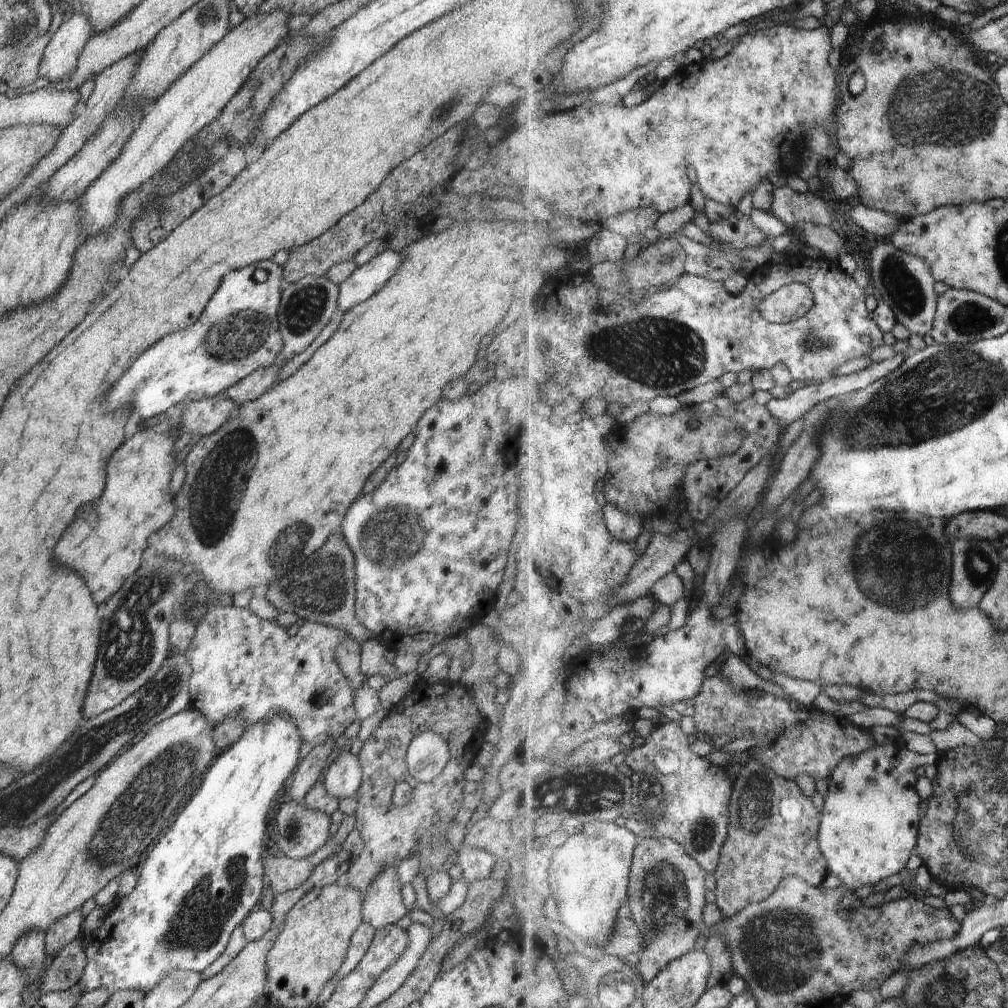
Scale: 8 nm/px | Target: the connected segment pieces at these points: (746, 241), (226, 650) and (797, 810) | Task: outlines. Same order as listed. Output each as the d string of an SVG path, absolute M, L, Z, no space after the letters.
M738 208L734 209L729 218L711 223L710 232L707 234L714 240L737 250L750 246L758 248L769 240L769 237L754 225L751 216L746 216Z
M216 603L216 606L202 617L202 622L196 627L196 634L192 642L190 642L188 648L184 649L184 656L188 658L188 664L190 664L190 668L192 668L192 674L188 682L191 700L190 706L196 708L198 712L202 712L202 715L206 716L206 720L210 722L210 726L214 727L218 726L222 720L226 720L228 716L238 714L238 712L242 714L244 722L246 722L248 726L252 726L252 724L256 724L256 722L260 722L260 720L264 720L264 718L268 718L268 716L272 716L272 714L274 714L274 716L282 716L282 710L284 710L284 718L286 718L286 720L290 718L290 720L294 722L294 726L298 728L298 734L300 734L302 742L306 742L308 746L312 746L312 748L322 746L328 738L332 738L332 740L336 740L342 744L344 741L344 730L356 720L354 692L352 692L348 680L346 680L346 677L342 674L342 670L340 670L340 667L336 664L336 660L334 660L334 652L336 652L336 648L340 646L340 642L342 642L346 636L349 636L349 634L341 628L326 626L312 621L304 621L304 624L299 627L298 632L294 636L288 636L288 629L282 628L276 620L270 621L258 618L256 614L252 614L247 608L235 605L221 606Z
M751 758L744 764L738 774L731 805L731 825L728 841L722 851L720 865L715 873L717 879L717 903L725 914L725 918L734 918L753 903L766 900L790 876L800 876L812 886L822 887L830 873L828 860L824 858L821 849L821 812L812 801L812 796L806 796L796 780L776 774L770 766L760 760Z

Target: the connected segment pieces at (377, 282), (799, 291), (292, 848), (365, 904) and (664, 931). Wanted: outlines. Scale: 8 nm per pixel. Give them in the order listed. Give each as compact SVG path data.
M391 249L378 253L339 284L338 311L345 313L353 306L368 300L398 272L402 256Z
M806 283L783 284L780 290L767 293L762 302L764 318L774 323L793 323L804 318L815 302L815 292Z
M287 801L281 806L278 816L278 841L272 847L279 855L302 860L320 850L330 837L330 816L308 810L303 803Z
M386 866L368 886L362 901L362 920L375 931L398 922L408 910L402 902L401 888L396 867Z
M642 837L635 852L630 882L630 904L634 922L646 934L645 950L637 969L649 983L674 960L694 951L696 940L706 928L706 869L672 838Z

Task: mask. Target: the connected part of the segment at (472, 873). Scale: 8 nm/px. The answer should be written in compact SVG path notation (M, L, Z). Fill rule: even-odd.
M464 845L458 850L456 858L456 864L462 868L463 880L468 883L492 877L498 861L499 859L489 852Z

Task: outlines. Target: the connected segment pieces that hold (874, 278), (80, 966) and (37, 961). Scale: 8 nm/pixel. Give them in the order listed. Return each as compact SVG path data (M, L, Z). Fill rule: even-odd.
M884 239L872 252L871 290L886 300L895 310L900 323L905 324L914 334L926 336L932 334L936 324L940 296L936 292L937 278L930 264L908 254L891 239Z
M84 931L74 938L68 946L64 947L52 961L46 976L42 978L42 984L50 984L51 992L62 992L78 984L86 968L86 952L84 952L84 941L87 935ZM60 988L60 990L54 990Z
M32 930L32 932L24 934L12 948L11 956L14 966L18 970L22 970L30 980L36 980L44 968L46 933Z

